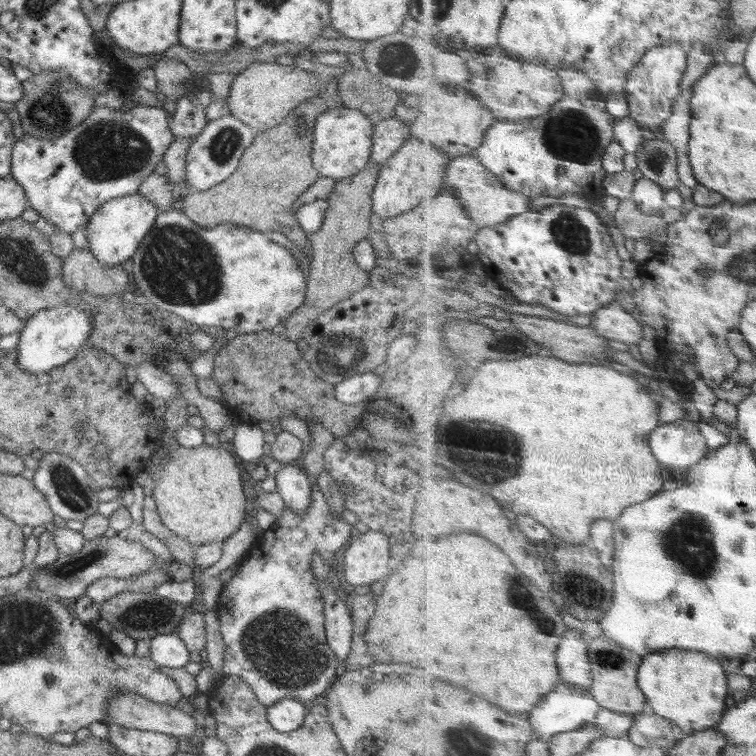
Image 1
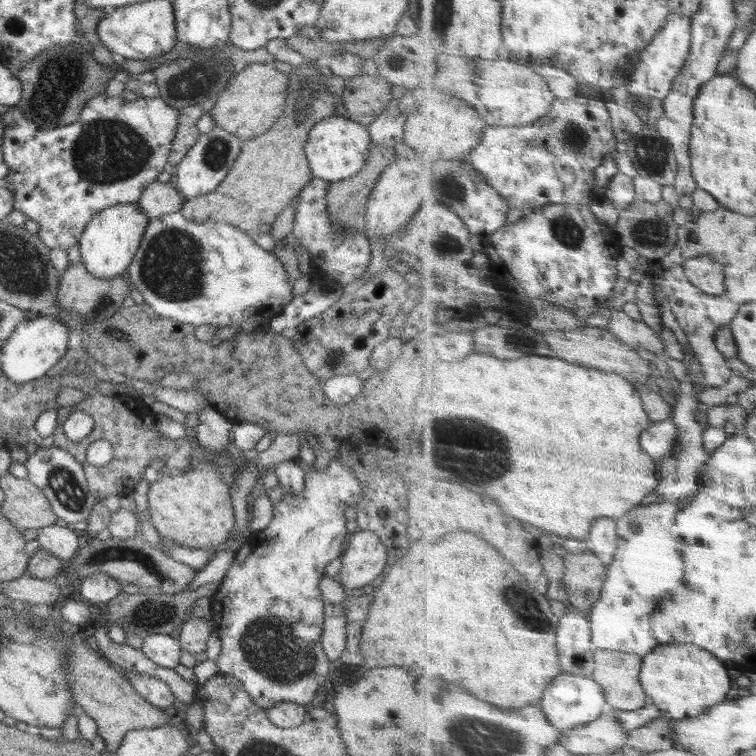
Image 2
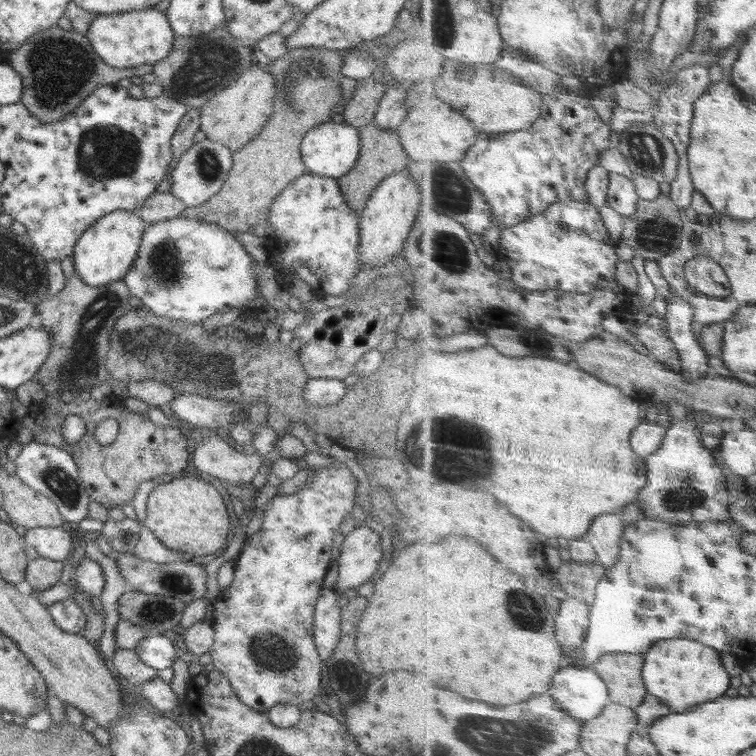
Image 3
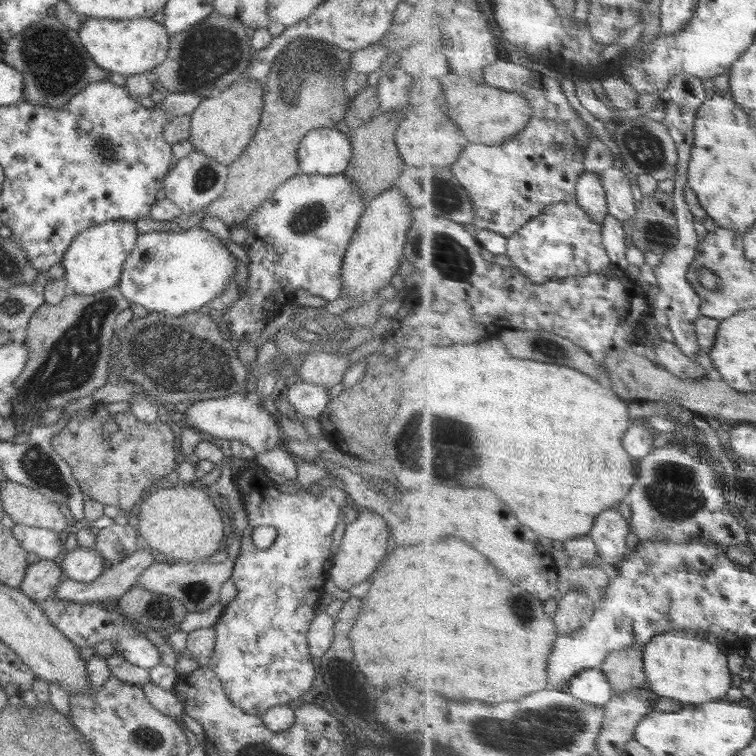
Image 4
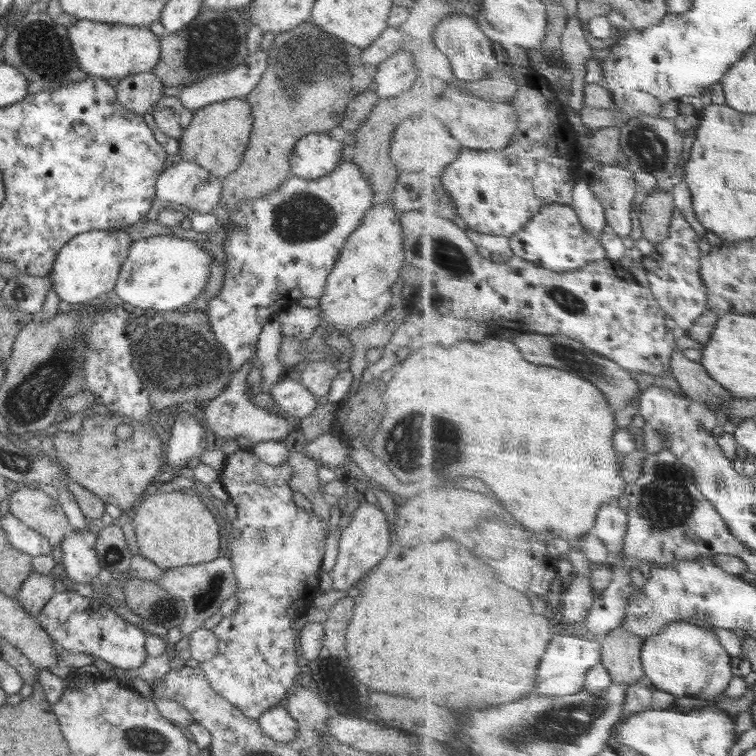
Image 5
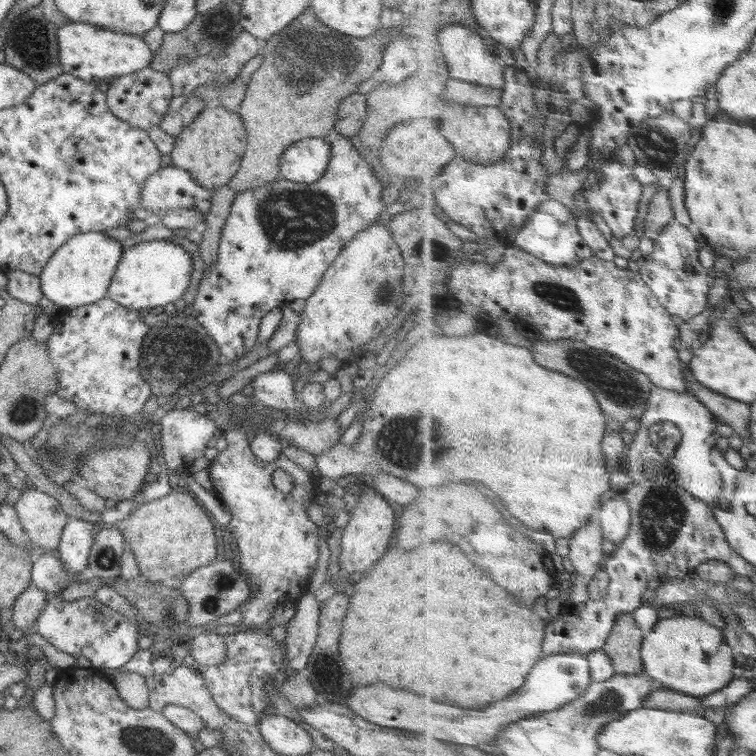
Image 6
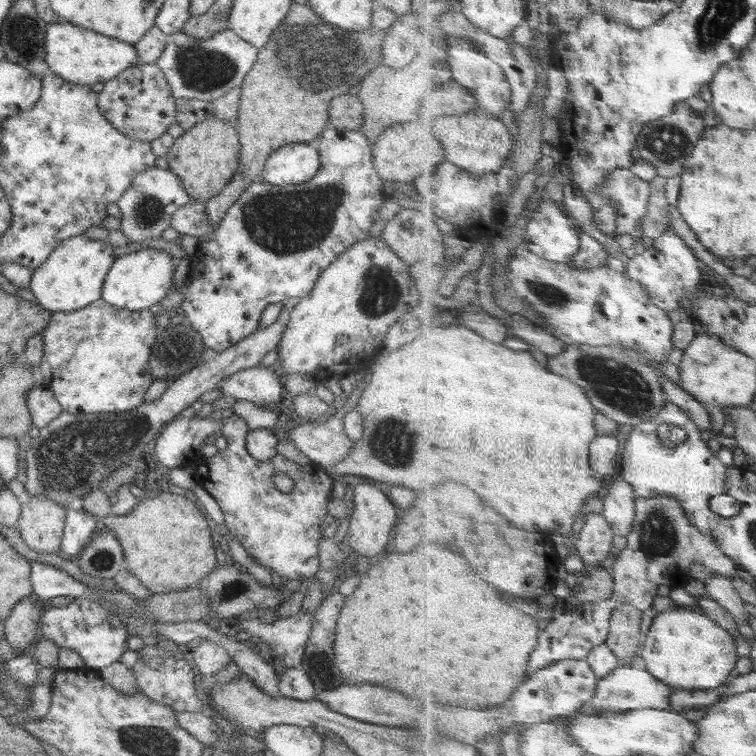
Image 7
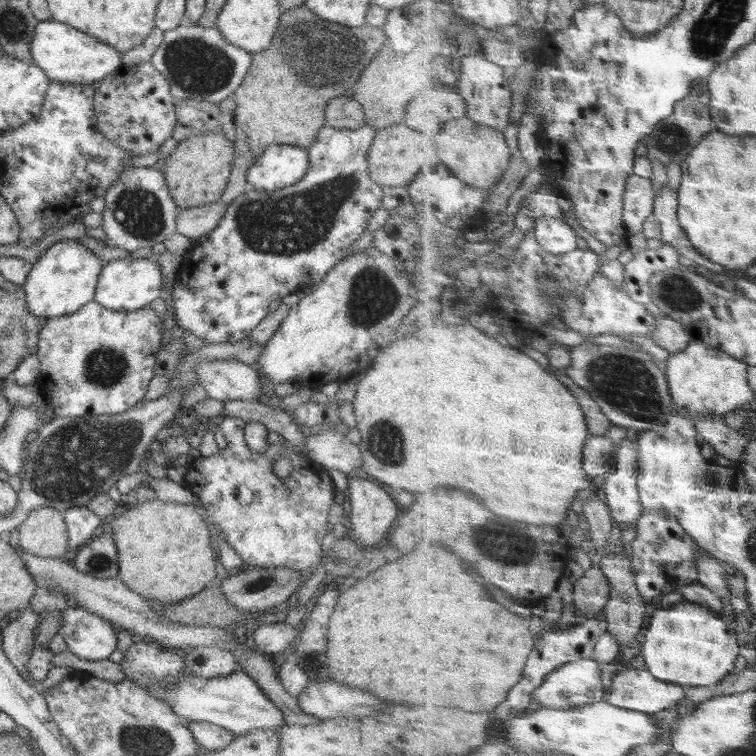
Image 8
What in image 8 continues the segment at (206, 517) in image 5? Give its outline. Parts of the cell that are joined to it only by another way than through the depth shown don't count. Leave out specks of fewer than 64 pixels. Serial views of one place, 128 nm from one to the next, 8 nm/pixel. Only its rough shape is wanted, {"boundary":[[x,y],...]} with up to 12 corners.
{"boundary":[[160,499],[106,521],[118,578],[174,604],[217,576],[209,524]]}

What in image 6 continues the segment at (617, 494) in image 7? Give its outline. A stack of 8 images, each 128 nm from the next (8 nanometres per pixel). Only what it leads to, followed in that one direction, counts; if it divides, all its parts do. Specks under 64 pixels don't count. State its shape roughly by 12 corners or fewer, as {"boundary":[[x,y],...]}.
{"boundary":[[626,494],[605,501],[597,515],[608,541],[626,541],[633,512]]}

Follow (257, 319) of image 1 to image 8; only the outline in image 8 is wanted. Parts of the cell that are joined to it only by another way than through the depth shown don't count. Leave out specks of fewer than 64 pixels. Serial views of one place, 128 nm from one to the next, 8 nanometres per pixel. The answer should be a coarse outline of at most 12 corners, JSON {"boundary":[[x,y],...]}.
{"boundary":[[153,258],[103,264],[93,300],[116,311],[160,297]]}

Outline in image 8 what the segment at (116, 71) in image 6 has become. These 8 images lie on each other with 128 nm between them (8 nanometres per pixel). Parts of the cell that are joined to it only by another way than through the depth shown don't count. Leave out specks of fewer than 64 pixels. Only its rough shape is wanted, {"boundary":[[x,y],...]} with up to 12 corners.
{"boundary":[[38,21],[34,65],[49,80],[91,85],[122,53],[67,24]]}

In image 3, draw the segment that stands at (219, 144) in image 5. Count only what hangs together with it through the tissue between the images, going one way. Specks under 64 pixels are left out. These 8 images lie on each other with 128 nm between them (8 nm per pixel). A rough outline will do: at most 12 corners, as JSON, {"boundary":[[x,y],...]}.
{"boundary":[[246,68],[202,106],[199,130],[236,153],[274,112],[276,81]]}

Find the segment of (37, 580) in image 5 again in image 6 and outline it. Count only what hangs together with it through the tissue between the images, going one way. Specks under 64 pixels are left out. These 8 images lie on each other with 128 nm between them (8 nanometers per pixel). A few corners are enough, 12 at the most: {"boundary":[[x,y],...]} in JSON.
{"boundary":[[30,584],[9,612],[14,628],[26,633],[49,595]]}

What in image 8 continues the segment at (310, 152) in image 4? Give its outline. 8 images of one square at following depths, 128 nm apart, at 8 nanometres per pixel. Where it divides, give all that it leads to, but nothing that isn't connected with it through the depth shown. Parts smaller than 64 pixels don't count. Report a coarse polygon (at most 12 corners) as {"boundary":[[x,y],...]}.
{"boundary":[[273,144],[254,158],[252,188],[278,190],[308,174],[307,149]]}

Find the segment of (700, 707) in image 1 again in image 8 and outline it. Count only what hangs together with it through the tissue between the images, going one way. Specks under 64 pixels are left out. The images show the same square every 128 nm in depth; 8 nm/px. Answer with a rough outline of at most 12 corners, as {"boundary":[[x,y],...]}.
{"boundary":[[682,600],[658,609],[642,654],[685,687],[736,671],[740,631]]}

